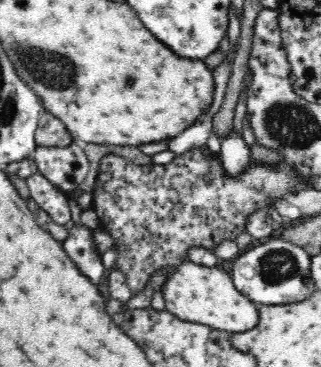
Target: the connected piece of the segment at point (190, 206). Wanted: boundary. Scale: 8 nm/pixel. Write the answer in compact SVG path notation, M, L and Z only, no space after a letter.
M205 147L203 148L196 148L195 150L191 150L190 152L186 152L184 155L176 156L174 160L168 165L134 165L132 161L129 161L125 158L118 157L118 155L108 154L104 156L99 165L100 172L97 177L96 185L94 188L94 207L92 208L100 219L100 224L104 225L106 229L109 229L115 237L121 237L123 241L125 241L125 248L116 247L118 249L118 259L117 259L117 267L119 267L126 275L127 275L127 283L131 288L133 294L141 291L145 284L147 283L148 279L154 274L158 269L162 267L167 267L170 269L174 268L176 265L179 265L180 261L186 260L186 251L189 246L205 246L212 250L217 244L221 242L222 239L229 238L231 240L238 240L237 236L244 232L244 217L246 217L246 213L250 213L259 209L260 206L269 206L267 203L267 198L270 196L280 197L290 197L295 191L295 181L301 181L296 173L291 172L286 167L283 167L282 171L271 171L271 169L267 169L266 167L252 167L246 175L242 175L242 177L236 178L226 178L223 177L219 167L219 157L210 156L208 149Z

